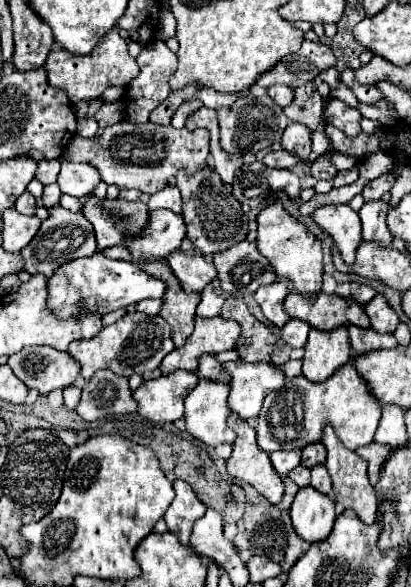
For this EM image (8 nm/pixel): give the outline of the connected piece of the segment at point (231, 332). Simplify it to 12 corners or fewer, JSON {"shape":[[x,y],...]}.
{"shape":[[195,318],[185,346],[169,352],[161,372],[197,372],[203,354],[231,350],[235,320]]}

